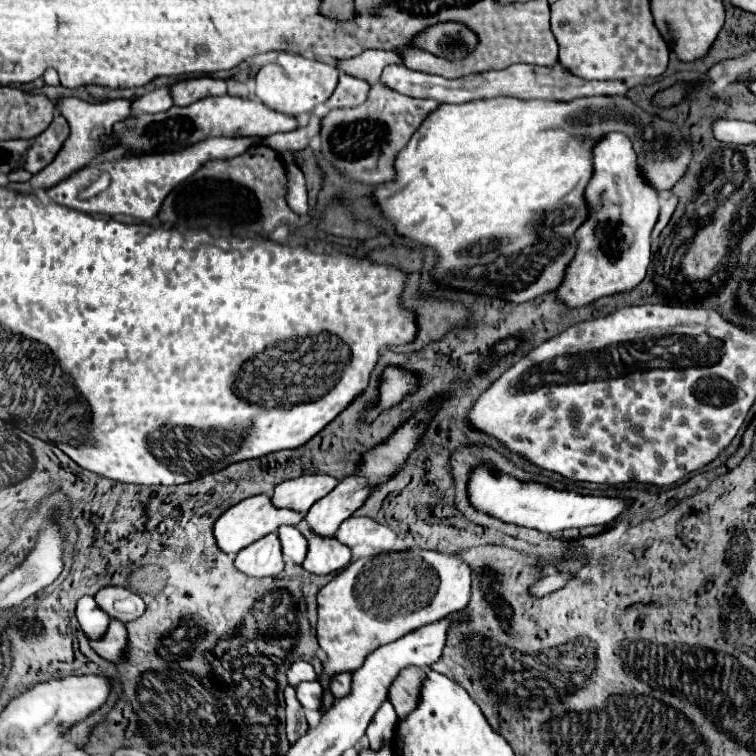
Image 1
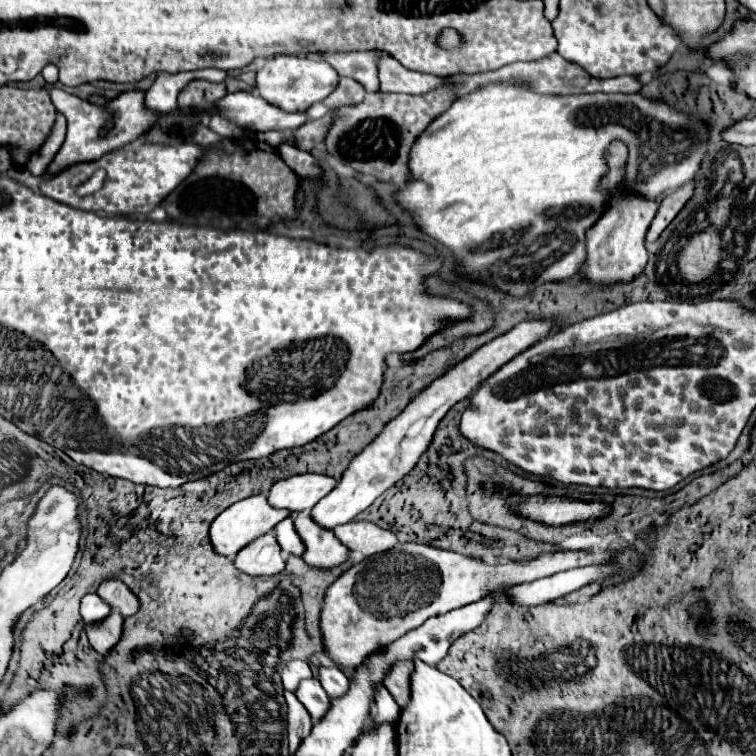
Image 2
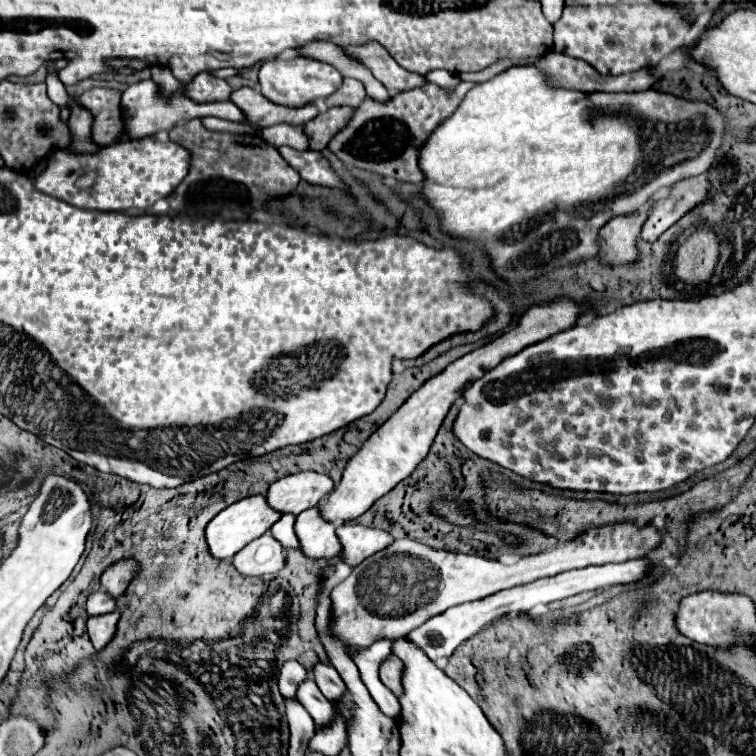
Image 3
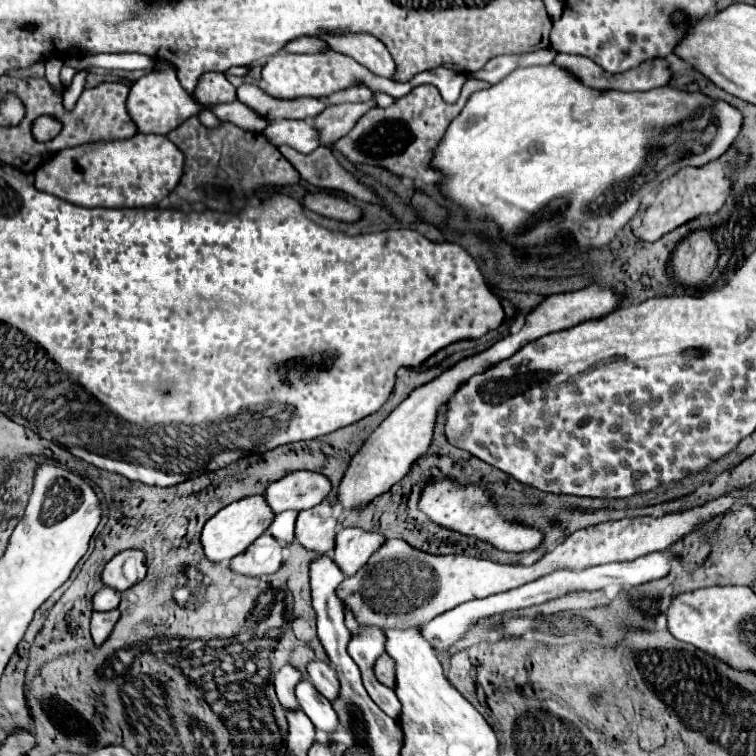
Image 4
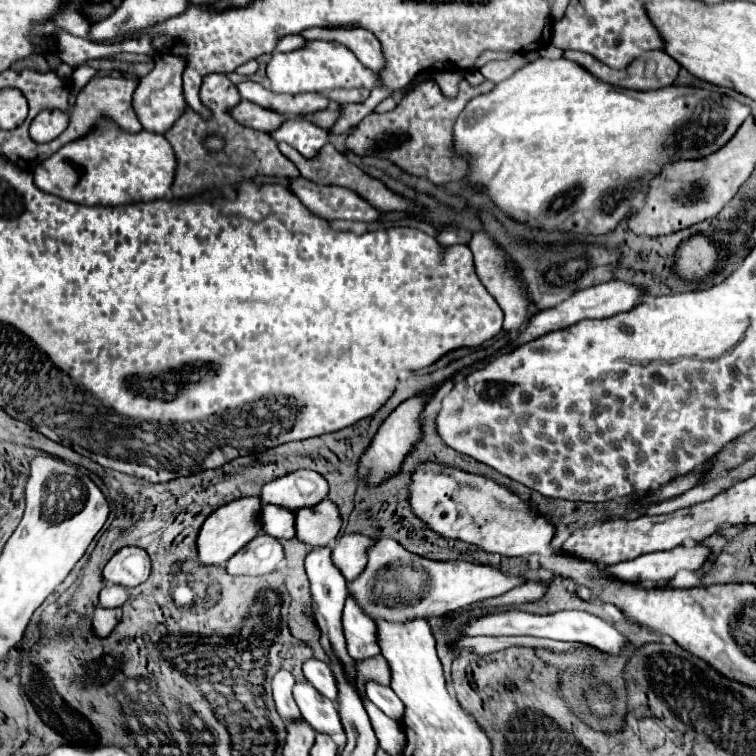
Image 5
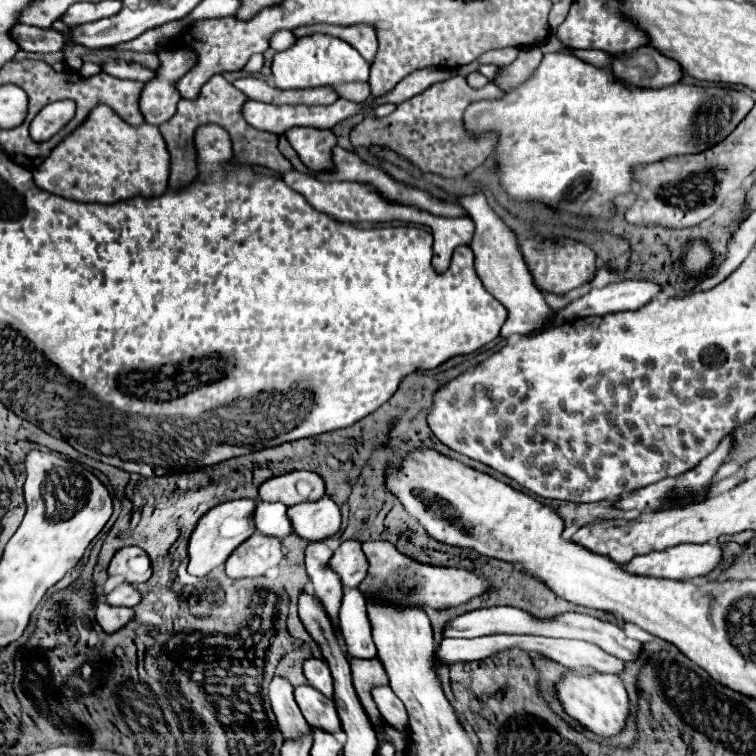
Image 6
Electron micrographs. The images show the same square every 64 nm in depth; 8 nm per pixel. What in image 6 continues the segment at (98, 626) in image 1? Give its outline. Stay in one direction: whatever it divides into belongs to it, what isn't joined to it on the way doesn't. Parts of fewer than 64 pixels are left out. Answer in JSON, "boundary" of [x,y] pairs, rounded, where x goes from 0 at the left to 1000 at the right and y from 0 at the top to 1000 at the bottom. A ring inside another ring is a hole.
{"boundary":[[[164,770],[159,775],[153,775],[143,788],[140,788],[140,796],[148,799],[148,802],[169,802],[169,804],[177,804],[183,802],[188,794],[188,786],[183,780],[180,772],[172,772],[172,770]]]}

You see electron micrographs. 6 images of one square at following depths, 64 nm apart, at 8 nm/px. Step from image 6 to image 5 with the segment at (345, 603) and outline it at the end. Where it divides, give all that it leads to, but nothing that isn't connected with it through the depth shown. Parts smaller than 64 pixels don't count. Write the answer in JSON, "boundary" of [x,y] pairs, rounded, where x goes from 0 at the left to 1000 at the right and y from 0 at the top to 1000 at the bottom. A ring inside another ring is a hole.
{"boundary":[[[468,788],[458,791],[458,802],[452,810],[452,831],[459,861],[466,870],[476,873],[503,865],[503,854],[497,852],[497,825],[476,804]]]}

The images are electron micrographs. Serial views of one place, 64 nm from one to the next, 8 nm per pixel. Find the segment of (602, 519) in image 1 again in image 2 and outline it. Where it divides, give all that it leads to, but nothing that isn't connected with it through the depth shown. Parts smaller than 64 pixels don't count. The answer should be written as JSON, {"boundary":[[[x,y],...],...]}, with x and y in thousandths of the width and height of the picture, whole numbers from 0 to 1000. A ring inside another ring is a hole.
{"boundary":[[[672,656],[672,667],[701,688],[725,693],[725,696],[746,696],[754,690],[772,690],[780,685],[796,685],[807,677],[807,672],[796,664],[762,664],[754,659],[720,659],[720,656]]]}

